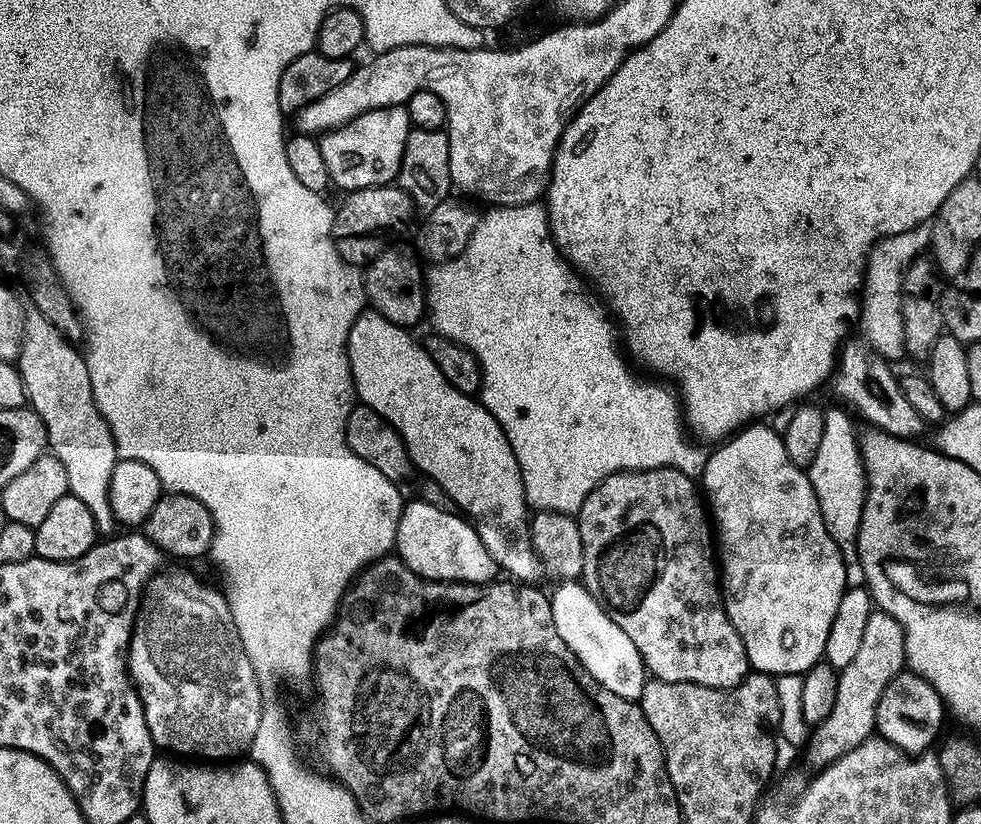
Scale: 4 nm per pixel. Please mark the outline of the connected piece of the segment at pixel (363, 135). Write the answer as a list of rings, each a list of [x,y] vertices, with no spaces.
[[[391,104],[389,108],[378,108],[363,113],[319,137],[322,158],[335,187],[344,188],[345,193],[363,188],[392,184],[400,175],[402,154],[406,150],[406,138],[414,125],[404,104]]]

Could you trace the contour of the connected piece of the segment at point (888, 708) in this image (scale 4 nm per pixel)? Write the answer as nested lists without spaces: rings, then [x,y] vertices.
[[[905,670],[889,682],[878,698],[876,732],[895,748],[901,748],[909,754],[919,754],[929,751],[937,743],[944,716],[946,720],[946,709],[938,690],[934,690],[926,678],[914,671]]]

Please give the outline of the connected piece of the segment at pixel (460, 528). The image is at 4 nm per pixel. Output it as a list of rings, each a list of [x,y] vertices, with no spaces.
[[[415,498],[405,503],[402,514],[398,518],[394,552],[406,567],[414,570],[414,574],[418,574],[423,580],[447,580],[454,584],[491,584],[498,576],[496,559],[492,557],[490,550],[486,550],[476,529],[463,515],[437,510],[429,503]]]

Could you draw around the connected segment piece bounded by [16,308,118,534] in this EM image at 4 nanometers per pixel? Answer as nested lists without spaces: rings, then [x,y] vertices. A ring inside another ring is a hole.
[[[31,309],[24,320],[23,342],[16,359],[16,367],[24,384],[24,391],[29,405],[39,414],[46,426],[48,448],[51,455],[56,456],[66,471],[69,493],[82,500],[90,510],[97,531],[110,534],[115,531],[116,523],[110,510],[109,482],[110,475],[118,459],[116,443],[104,416],[97,410],[93,398],[88,363],[85,355],[77,352],[76,346],[61,334],[56,326],[38,309]]]

